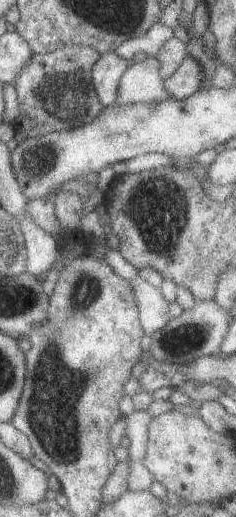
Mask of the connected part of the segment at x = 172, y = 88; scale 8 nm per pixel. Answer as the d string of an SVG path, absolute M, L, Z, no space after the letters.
M187 54L176 72L164 80L164 88L170 98L185 99L201 88L203 80L202 67Z

